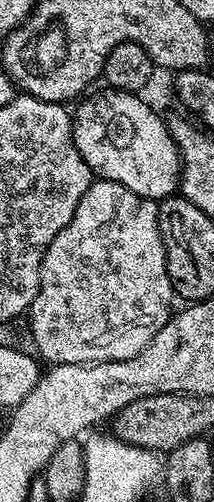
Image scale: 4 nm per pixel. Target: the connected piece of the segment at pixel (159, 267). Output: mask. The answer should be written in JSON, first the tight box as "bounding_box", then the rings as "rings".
{"bounding_box":[30,180,174,366],"rings":[[[93,180],[70,223],[66,223],[66,227],[54,235],[50,247],[46,247],[40,264],[40,290],[32,304],[30,318],[32,341],[41,362],[54,366],[125,361],[141,353],[150,339],[162,331],[174,312],[174,294],[166,271],[166,247],[158,231],[156,206],[157,202],[126,191],[122,183]]]}

